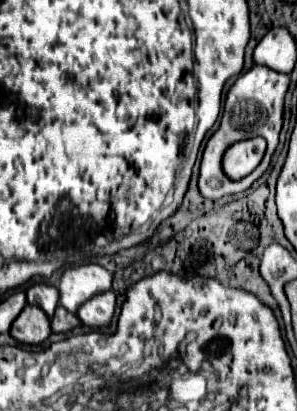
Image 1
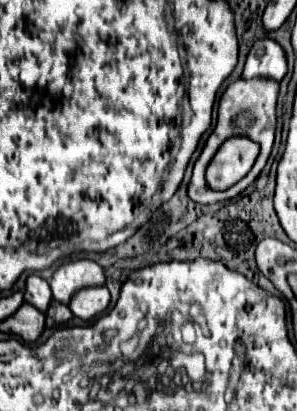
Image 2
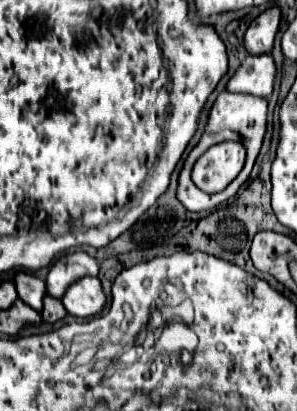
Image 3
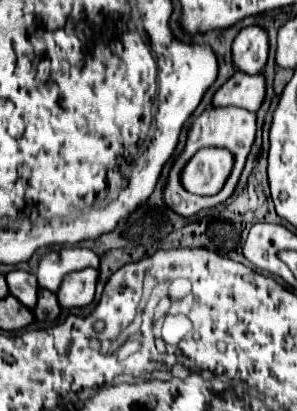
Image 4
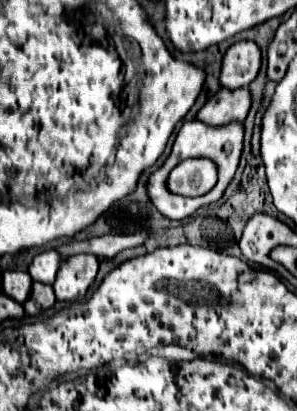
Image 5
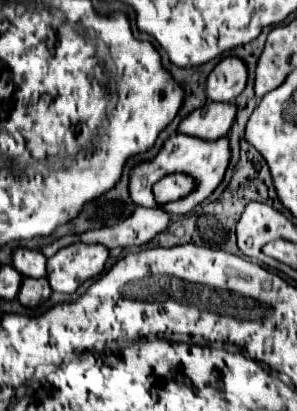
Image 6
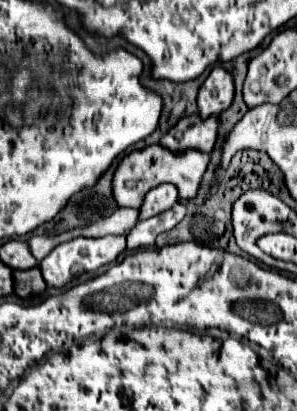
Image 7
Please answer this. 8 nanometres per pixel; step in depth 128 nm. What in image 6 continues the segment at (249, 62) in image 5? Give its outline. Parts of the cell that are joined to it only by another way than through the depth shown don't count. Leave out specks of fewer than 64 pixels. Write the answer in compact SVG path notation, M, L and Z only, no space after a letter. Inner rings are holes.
M226 56L210 72L206 92L208 98L214 102L230 102L246 88L246 82L248 82L246 62L236 56Z

